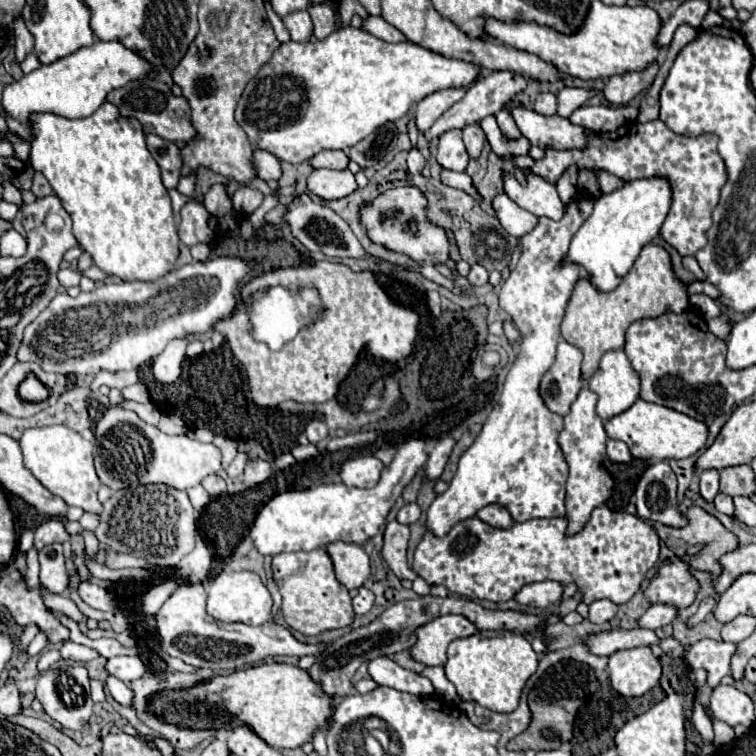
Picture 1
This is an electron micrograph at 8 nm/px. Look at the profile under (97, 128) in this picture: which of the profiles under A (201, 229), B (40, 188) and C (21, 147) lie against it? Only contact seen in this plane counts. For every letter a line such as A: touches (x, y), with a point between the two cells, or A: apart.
A: touches (177, 231)
B: touches (46, 179)
C: touches (29, 152)

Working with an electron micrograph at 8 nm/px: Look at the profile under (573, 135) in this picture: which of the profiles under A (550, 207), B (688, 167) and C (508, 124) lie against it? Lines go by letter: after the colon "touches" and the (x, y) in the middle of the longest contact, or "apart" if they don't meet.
A: apart
B: touches (570, 147)
C: touches (513, 120)

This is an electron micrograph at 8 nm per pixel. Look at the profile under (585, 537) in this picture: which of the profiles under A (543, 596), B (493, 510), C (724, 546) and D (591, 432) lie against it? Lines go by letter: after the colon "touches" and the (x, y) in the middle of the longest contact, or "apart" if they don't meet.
A: touches (539, 581)
B: touches (493, 526)
C: touches (657, 534)
D: touches (585, 523)

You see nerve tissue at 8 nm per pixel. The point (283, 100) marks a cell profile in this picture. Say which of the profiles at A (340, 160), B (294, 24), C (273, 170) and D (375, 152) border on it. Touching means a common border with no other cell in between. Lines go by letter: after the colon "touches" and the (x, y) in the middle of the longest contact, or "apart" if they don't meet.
A: touches (326, 149)
B: touches (300, 42)
C: touches (268, 153)
D: touches (368, 134)

